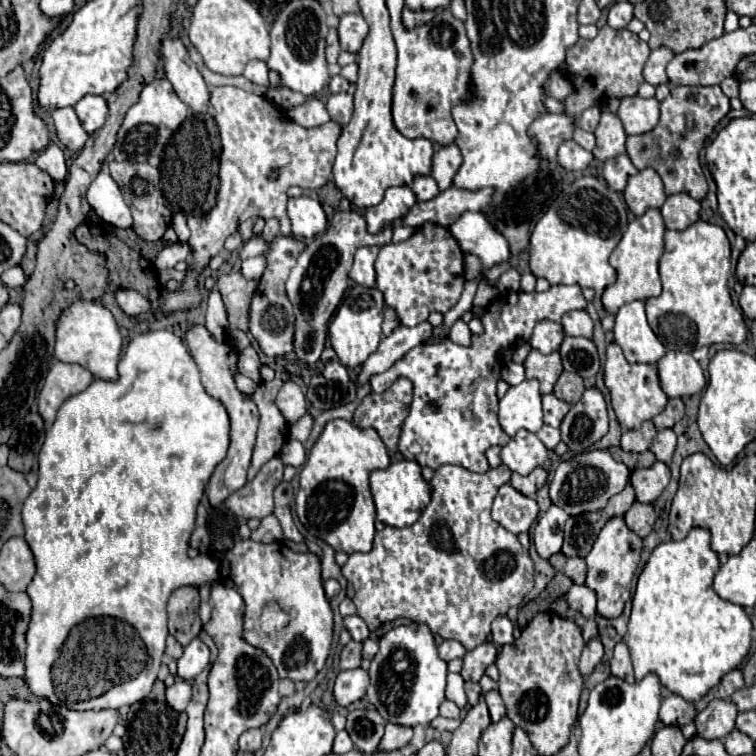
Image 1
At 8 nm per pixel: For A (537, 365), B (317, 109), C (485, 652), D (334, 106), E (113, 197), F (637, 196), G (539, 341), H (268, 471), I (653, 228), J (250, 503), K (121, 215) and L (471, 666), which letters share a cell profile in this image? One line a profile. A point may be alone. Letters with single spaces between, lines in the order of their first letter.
A
B
C L
D
E K
F
G
H J
I

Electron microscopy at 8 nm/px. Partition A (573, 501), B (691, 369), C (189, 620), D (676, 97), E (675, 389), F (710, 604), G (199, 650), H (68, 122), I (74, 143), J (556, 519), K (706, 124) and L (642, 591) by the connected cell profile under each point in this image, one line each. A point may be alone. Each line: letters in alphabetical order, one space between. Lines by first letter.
A
B E
C
D K
F L
G
H I
J

